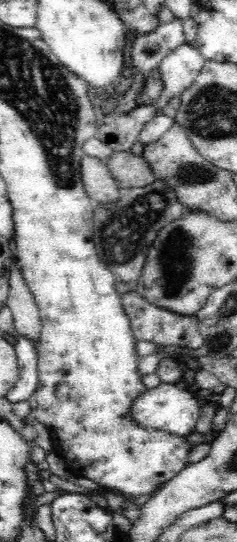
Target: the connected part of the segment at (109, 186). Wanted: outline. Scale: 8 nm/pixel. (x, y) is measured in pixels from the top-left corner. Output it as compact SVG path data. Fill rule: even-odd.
M81 157L80 174L88 196L92 200L98 200L99 205L117 200L120 196L122 188L113 178L108 165L99 157Z

